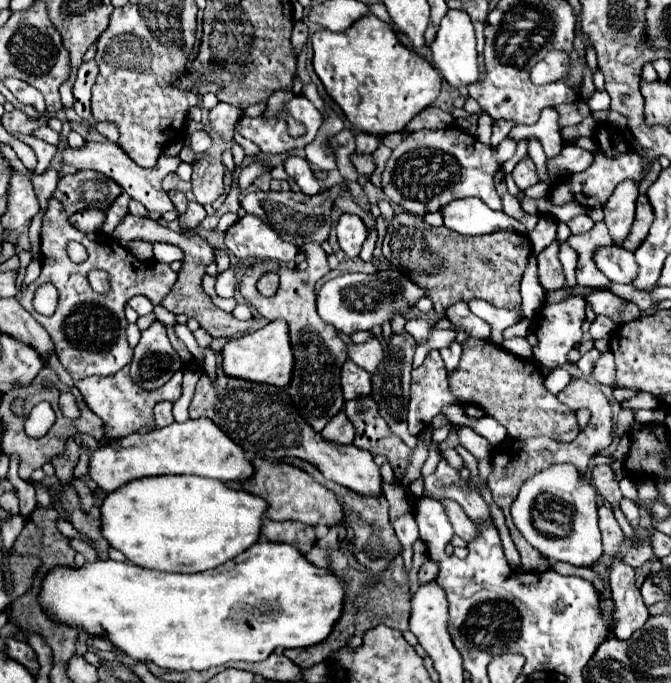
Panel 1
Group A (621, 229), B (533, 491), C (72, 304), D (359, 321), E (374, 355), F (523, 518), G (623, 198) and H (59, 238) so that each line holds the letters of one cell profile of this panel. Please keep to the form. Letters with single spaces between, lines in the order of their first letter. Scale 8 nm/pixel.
A G
B F
C H
D
E

